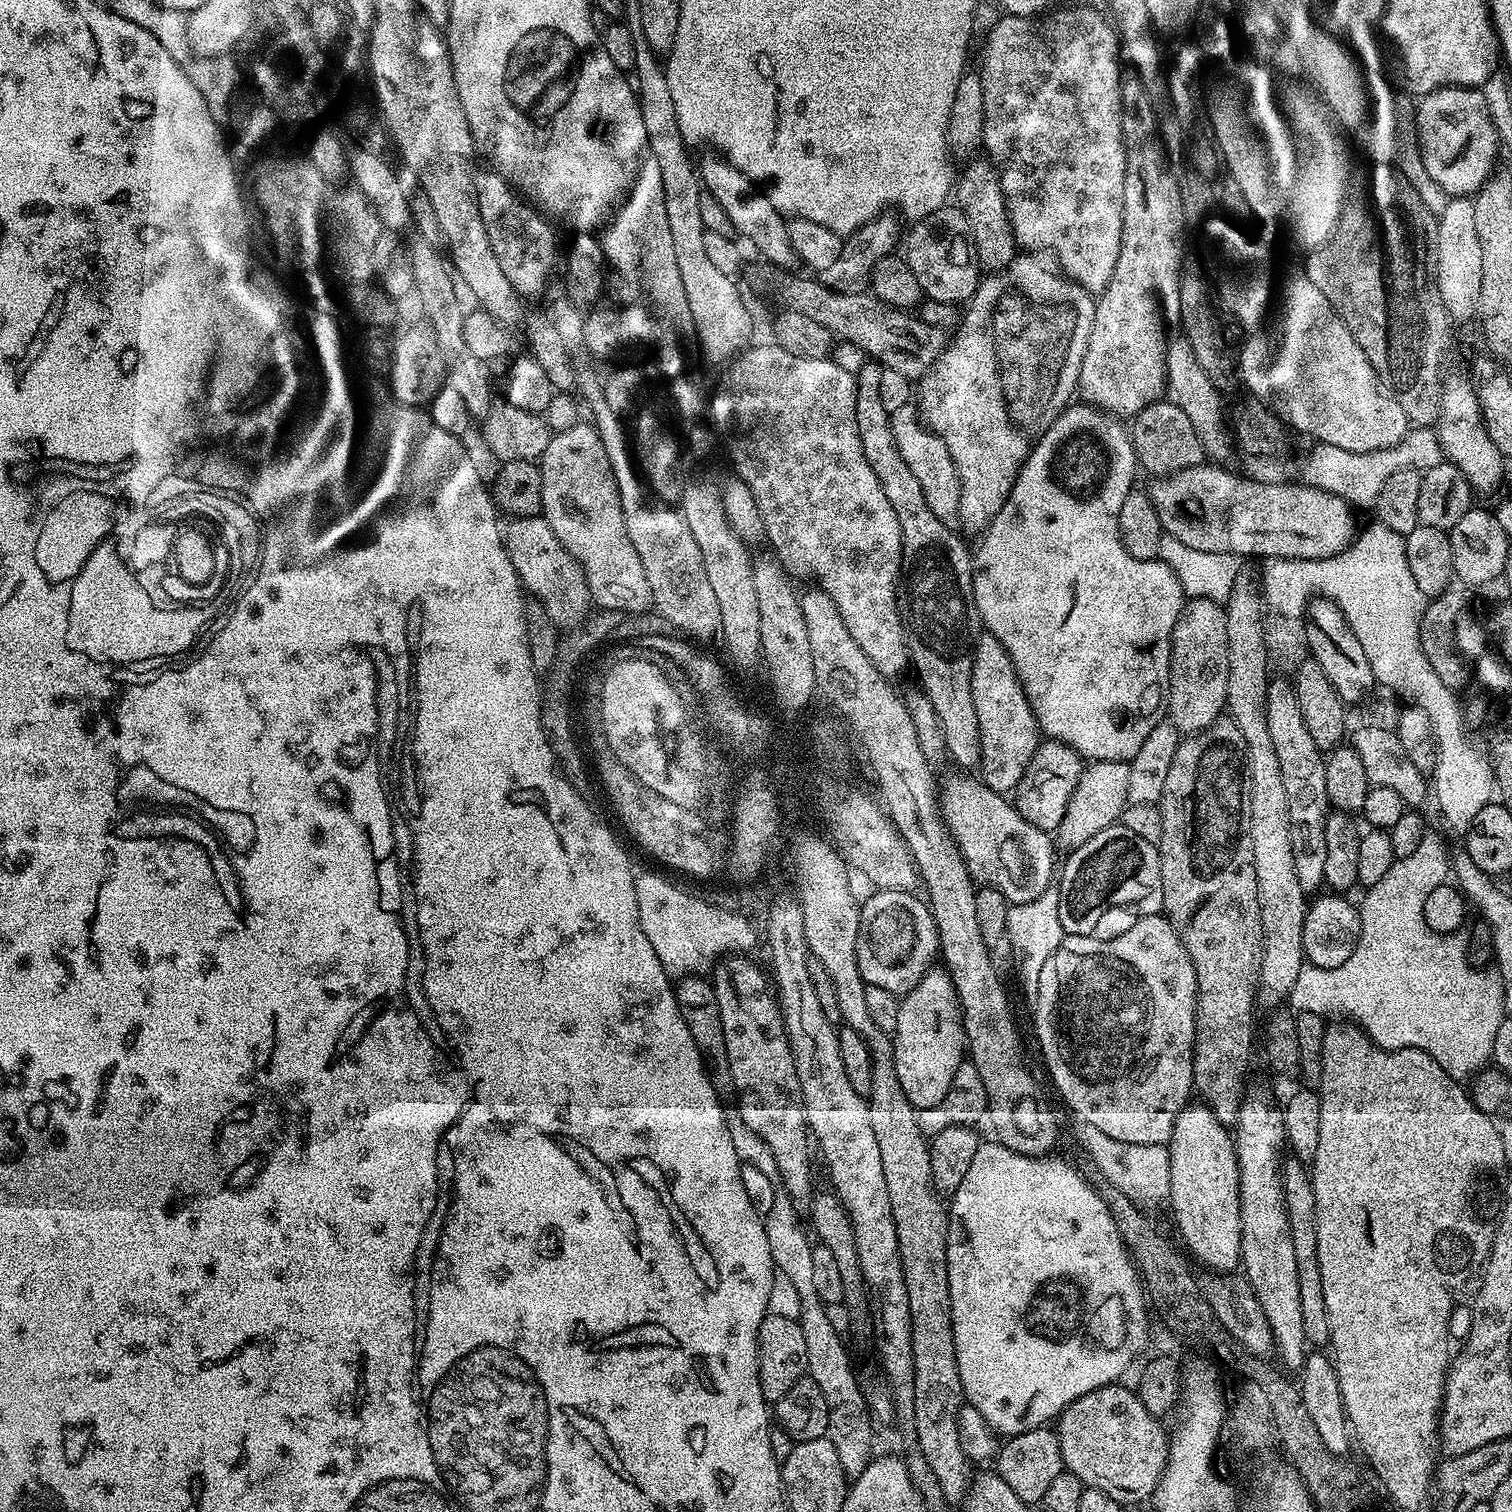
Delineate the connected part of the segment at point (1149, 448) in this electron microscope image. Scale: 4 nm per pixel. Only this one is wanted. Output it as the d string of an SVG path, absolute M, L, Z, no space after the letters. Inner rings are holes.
M1161 398L1142 409L1137 416L1131 417L1130 435L1136 451L1136 462L1156 478L1181 472L1183 468L1192 468L1196 464L1205 463L1204 447L1198 442L1198 434L1194 434L1194 426L1190 426L1190 418L1178 410L1167 398Z

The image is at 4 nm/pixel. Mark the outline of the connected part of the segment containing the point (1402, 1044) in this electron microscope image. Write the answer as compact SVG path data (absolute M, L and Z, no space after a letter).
M1432 834L1424 835L1422 842L1418 842L1418 850L1414 850L1414 854L1410 854L1401 860L1396 859L1390 866L1390 870L1386 870L1386 874L1382 874L1382 878L1378 878L1378 882L1371 884L1367 891L1365 891L1368 893L1365 894L1364 901L1359 901L1358 904L1360 937L1350 954L1350 958L1346 958L1346 962L1342 962L1342 966L1337 968L1319 968L1313 964L1305 963L1304 968L1298 974L1298 978L1294 978L1294 984L1288 992L1286 1000L1287 1003L1293 1004L1293 1009L1296 1012L1313 1012L1323 1017L1329 1015L1328 1011L1341 1012L1344 1015L1341 1017L1347 1018L1363 1028L1365 1034L1380 1048L1389 1050L1393 1048L1417 1048L1422 1050L1426 1054L1430 1054L1430 1058L1434 1058L1434 1062L1438 1062L1438 1066L1442 1066L1442 1070L1446 1070L1446 1074L1450 1074L1455 1080L1464 1082L1476 1073L1479 1073L1491 1061L1492 1051L1494 1050L1494 1038L1498 1031L1498 1026L1502 1026L1506 1013L1502 998L1502 978L1494 970L1480 972L1484 970L1473 965L1468 955L1467 939L1460 934L1439 936L1438 933L1432 932L1426 926L1424 915L1422 914L1424 893L1434 890L1434 886L1445 883L1449 876L1450 856L1447 851L1444 853L1443 842L1438 837L1432 836Z

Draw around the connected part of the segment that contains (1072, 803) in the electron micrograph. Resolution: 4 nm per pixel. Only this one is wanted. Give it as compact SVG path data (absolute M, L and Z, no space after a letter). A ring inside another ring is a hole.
M1097 760L1089 763L1084 769L1084 773L1078 778L1078 784L1074 786L1074 792L1070 794L1070 800L1066 806L1066 812L1060 824L1054 833L1054 840L1057 845L1060 844L1064 850L1071 850L1082 846L1082 842L1090 842L1094 834L1102 834L1112 824L1117 823L1120 815L1128 802L1126 790L1130 787L1130 770L1127 763L1123 760Z

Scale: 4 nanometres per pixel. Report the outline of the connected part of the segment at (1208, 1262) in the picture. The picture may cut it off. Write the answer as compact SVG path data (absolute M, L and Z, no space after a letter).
M1192 1102L1178 1114L1178 1118L1174 1122L1172 1136L1167 1142L1167 1150L1170 1154L1170 1194L1167 1203L1172 1204L1172 1216L1176 1219L1176 1228L1180 1231L1180 1236L1184 1239L1184 1244L1204 1263L1203 1267L1208 1270L1215 1270L1221 1274L1228 1274L1233 1271L1232 1267L1240 1264L1240 1179L1238 1178L1238 1168L1236 1162L1236 1146L1234 1136L1231 1131L1222 1123L1218 1122L1218 1118L1214 1118L1214 1114L1203 1102Z

